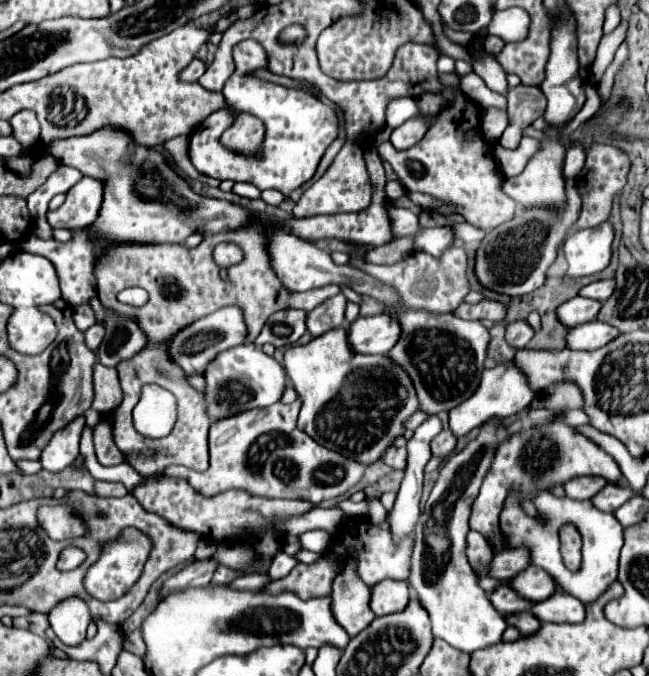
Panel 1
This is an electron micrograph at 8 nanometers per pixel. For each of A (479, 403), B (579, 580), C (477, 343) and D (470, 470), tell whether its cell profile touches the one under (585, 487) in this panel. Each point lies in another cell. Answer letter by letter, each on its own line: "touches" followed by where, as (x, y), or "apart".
A: apart
B: touches (577, 499)
C: apart
D: apart

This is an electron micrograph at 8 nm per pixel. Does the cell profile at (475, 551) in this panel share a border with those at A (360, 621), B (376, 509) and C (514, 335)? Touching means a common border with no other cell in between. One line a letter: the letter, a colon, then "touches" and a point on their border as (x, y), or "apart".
A: apart
B: apart
C: apart

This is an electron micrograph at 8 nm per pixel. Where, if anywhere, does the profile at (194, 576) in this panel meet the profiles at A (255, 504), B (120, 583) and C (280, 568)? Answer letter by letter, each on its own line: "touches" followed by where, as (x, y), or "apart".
A: touches (214, 572)
B: apart
C: apart

